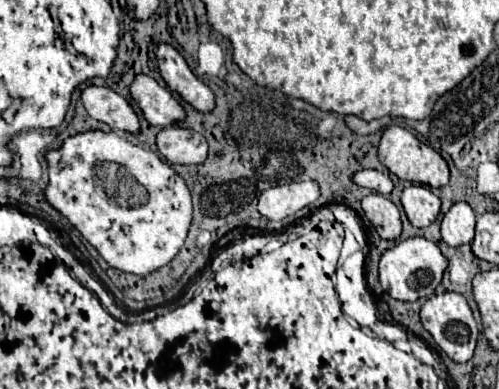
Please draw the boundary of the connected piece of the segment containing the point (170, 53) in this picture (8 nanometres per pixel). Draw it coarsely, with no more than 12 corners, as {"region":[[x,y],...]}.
{"region":[[171,44],[155,50],[169,90],[199,112],[215,106],[213,92]]}

